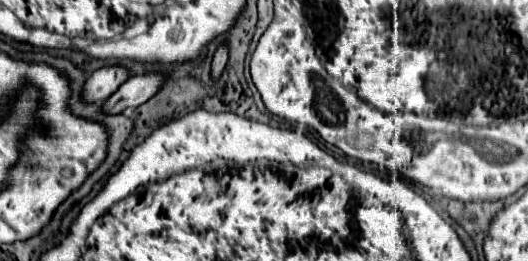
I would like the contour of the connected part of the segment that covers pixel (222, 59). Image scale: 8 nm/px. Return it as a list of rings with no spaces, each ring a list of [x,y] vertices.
[[[221,45],[213,57],[213,63],[211,63],[211,79],[217,81],[225,69],[225,63],[227,63],[227,45]]]

